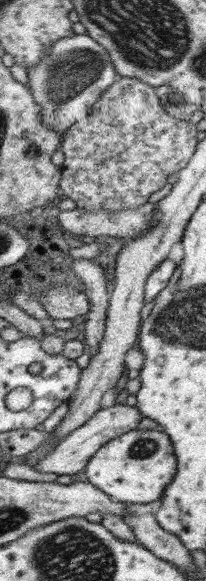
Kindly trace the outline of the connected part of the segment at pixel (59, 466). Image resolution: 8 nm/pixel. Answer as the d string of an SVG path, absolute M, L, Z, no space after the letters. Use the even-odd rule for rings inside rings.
M125 404L113 405L107 409L101 409L92 416L92 419L81 428L78 428L72 435L60 442L57 448L53 447L47 456L44 456L33 466L39 472L51 472L53 474L75 474L76 472L85 471L92 459L100 448L107 443L116 439L118 436L127 434L133 429L137 430L141 420L145 415L139 410L138 405L128 406Z

